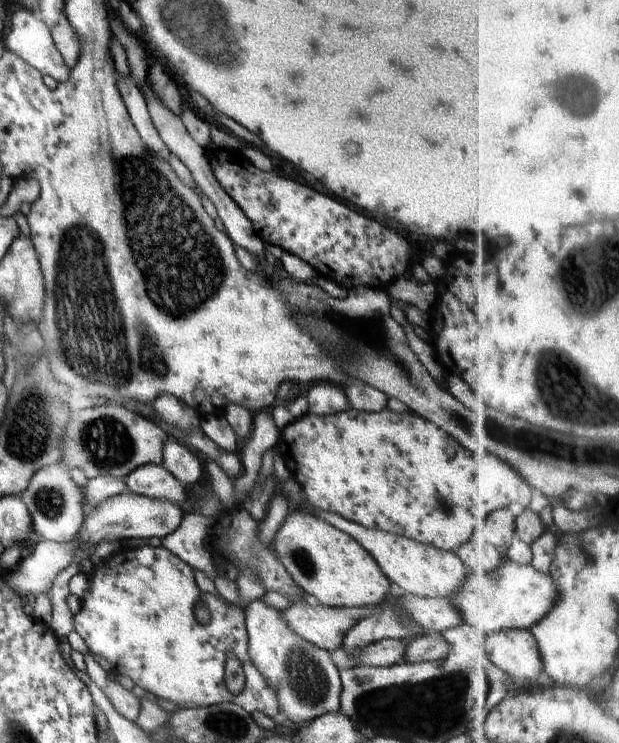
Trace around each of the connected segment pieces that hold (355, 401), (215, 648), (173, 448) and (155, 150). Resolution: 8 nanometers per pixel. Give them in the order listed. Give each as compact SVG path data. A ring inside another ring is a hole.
M353 380L344 387L346 400L356 410L376 412L387 408L388 396L381 390L366 384L365 382Z
M166 547L121 550L96 565L89 580L79 612L74 615L74 628L90 652L104 658L116 674L131 678L136 690L152 692L158 698L176 702L186 709L234 703L249 713L260 710L272 718L278 727L290 724L280 712L276 690L268 686L248 654L245 610L238 603L228 603L220 596L200 590L193 568L179 556ZM228 654L234 654L240 660L244 671L245 686L238 695L230 693L224 681Z
M168 440L162 452L163 467L183 485L199 484L205 478L198 456L181 441Z
M116 72L116 86L118 86L118 92L120 92L120 100L124 102L132 124L136 127L140 138L142 138L142 142L144 142L145 146L153 155L168 161L168 156L170 156L171 152L166 148L164 142L162 142L150 118L146 100L144 100L142 92L138 90L134 79L132 77L122 78Z

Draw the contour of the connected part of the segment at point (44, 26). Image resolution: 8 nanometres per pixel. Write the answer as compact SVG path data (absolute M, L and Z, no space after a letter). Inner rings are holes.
M20 8L20 10L14 12L10 34L2 36L2 41L6 46L6 50L14 52L16 56L20 56L32 68L36 68L43 75L51 76L58 84L64 84L70 78L70 69L64 64L64 58L60 56L60 52L58 52L54 44L49 25L37 17L35 13L30 12L30 10Z

